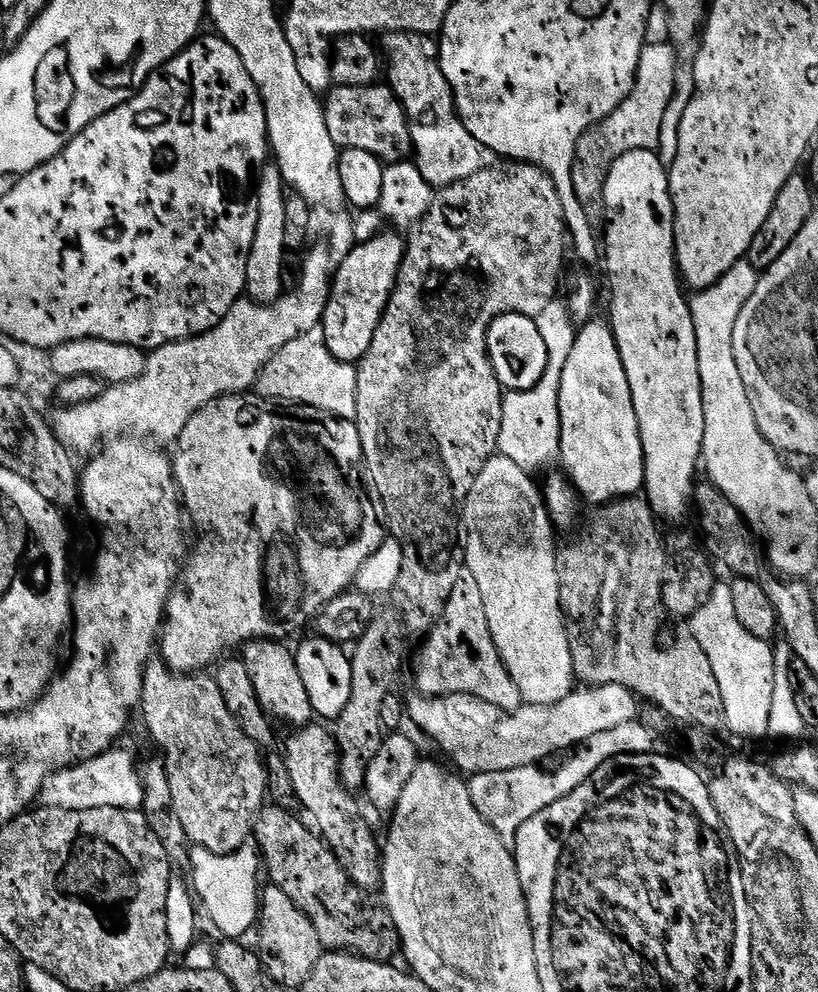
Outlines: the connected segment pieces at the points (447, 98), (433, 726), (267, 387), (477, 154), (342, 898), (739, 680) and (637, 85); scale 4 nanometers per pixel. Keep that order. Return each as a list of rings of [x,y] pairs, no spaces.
[[[386,32],[382,40],[382,52],[386,57],[386,83],[398,102],[402,102],[409,118],[420,122],[425,118],[451,117],[456,110],[456,99],[450,82],[446,82],[446,74],[442,74],[439,43],[432,36],[413,32]]]
[[[617,684],[584,686],[557,704],[524,704],[513,712],[466,694],[443,698],[416,694],[412,720],[457,764],[461,773],[468,772],[473,777],[543,765],[543,760],[555,752],[575,749],[594,734],[633,723],[637,719],[636,703],[632,691]]]
[[[323,327],[294,338],[294,342],[286,342],[283,350],[276,353],[275,358],[260,373],[258,392],[264,399],[273,402],[317,408],[341,420],[356,419],[359,396],[356,368],[330,354]]]
[[[455,119],[443,122],[420,122],[412,129],[412,146],[416,169],[433,189],[449,188],[454,182],[462,182],[497,163],[496,153],[491,152],[466,126]]]
[[[266,806],[260,812],[254,829],[254,844],[258,849],[266,876],[270,879],[271,887],[282,890],[290,900],[304,914],[314,922],[314,930],[318,930],[321,949],[350,952],[358,956],[365,956],[368,960],[392,962],[401,955],[400,935],[398,926],[394,926],[394,918],[388,913],[387,907],[379,903],[371,904],[369,893],[359,888],[346,874],[346,870],[338,862],[332,849],[324,843],[323,839],[311,827],[307,828],[294,813],[288,812],[284,806]]]
[[[728,582],[717,583],[714,594],[710,594],[710,602],[706,602],[706,606],[702,606],[702,610],[694,613],[690,620],[694,625],[696,640],[702,650],[706,650],[706,658],[710,658],[714,678],[718,678],[718,686],[722,686],[722,698],[733,734],[767,737],[776,674],[773,645],[767,640],[754,638],[754,634],[749,634],[742,622],[738,622],[732,585]]]
[[[645,43],[642,58],[638,62],[638,74],[628,97],[605,119],[602,135],[613,153],[630,150],[656,152],[662,138],[662,118],[666,118],[666,106],[675,92],[675,70],[678,65],[676,49],[671,43],[650,45]]]

